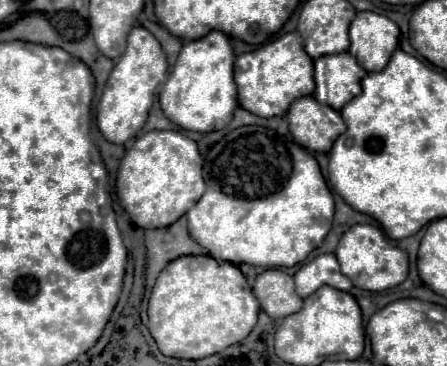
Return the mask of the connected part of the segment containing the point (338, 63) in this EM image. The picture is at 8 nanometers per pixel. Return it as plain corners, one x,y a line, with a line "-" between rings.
350,52
322,56
314,61
314,98
320,100
320,104
340,110
362,92
360,82
366,74

